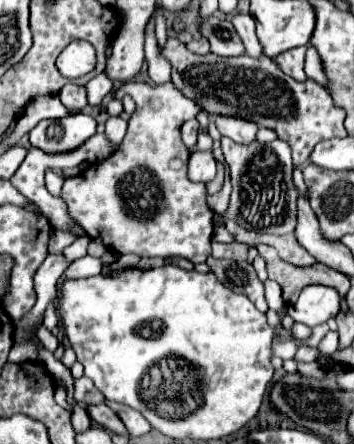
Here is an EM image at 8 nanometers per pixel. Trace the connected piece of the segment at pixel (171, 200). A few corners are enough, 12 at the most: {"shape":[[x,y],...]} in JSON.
{"shape":[[121,84],[119,148],[61,198],[119,254],[211,254],[205,184],[179,136],[203,108],[175,84]]}

